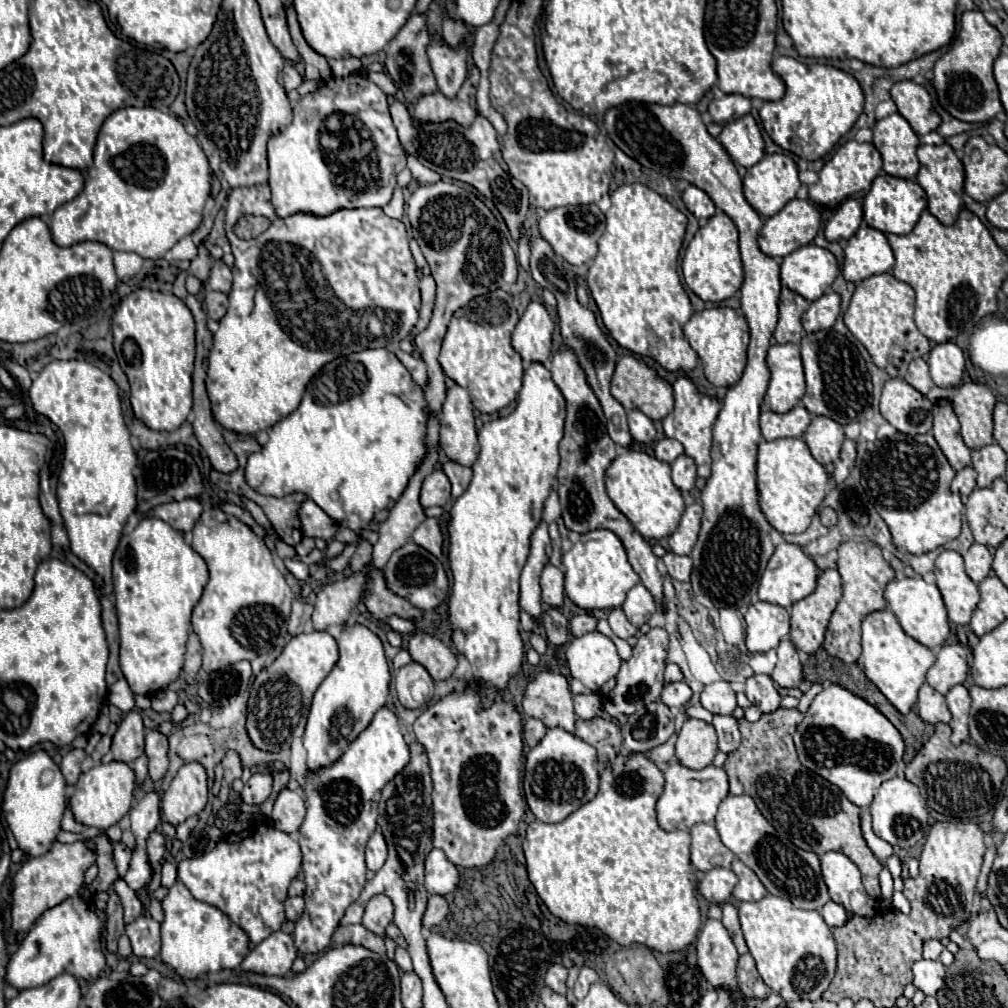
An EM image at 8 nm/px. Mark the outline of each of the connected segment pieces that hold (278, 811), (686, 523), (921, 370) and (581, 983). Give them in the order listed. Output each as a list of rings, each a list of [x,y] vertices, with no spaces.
[[[282,789],[274,801],[270,821],[284,833],[296,833],[306,817],[306,805],[302,797],[290,789]]]
[[[692,503],[682,513],[682,521],[678,529],[670,535],[670,549],[676,555],[690,555],[692,547],[696,545],[698,531],[700,531],[700,519],[702,519],[702,505]]]
[[[914,359],[908,367],[908,373],[904,377],[914,389],[918,389],[922,395],[926,395],[934,383],[930,379],[930,373],[928,373],[928,363],[924,359]]]
[[[582,967],[582,969],[580,969],[580,975],[578,975],[578,979],[576,979],[576,985],[574,985],[574,995],[576,995],[576,999],[582,999],[582,997],[586,995],[588,987],[590,987],[592,983],[596,983],[596,981],[598,981],[598,973],[596,973],[594,969],[590,969],[590,967]]]

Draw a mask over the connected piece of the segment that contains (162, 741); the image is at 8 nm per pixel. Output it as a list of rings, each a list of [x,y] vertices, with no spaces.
[[[158,731],[146,733],[146,755],[150,759],[150,777],[154,785],[162,783],[162,777],[168,769],[168,737],[164,737]]]

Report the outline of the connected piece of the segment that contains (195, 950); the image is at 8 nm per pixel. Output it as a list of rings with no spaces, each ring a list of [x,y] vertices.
[[[176,881],[170,887],[168,895],[162,899],[162,911],[164,921],[160,923],[160,959],[164,963],[170,963],[178,971],[178,975],[186,979],[194,979],[202,973],[236,969],[246,953],[250,953],[246,933],[238,925],[234,925],[230,917],[220,909],[194,899],[192,893],[182,885],[182,881]]]

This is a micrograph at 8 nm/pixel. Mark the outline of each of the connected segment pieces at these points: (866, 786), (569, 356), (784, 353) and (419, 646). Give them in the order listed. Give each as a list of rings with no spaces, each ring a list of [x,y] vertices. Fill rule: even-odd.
[[[830,685],[820,695],[816,695],[816,699],[808,707],[802,723],[796,727],[794,745],[798,751],[798,759],[806,769],[818,773],[820,777],[824,777],[830,783],[834,783],[836,787],[840,787],[840,791],[854,805],[858,805],[862,809],[866,809],[872,803],[876,789],[886,779],[896,777],[898,763],[902,761],[902,755],[904,755],[904,741],[902,741],[902,735],[898,733],[898,729],[874,705],[866,703],[862,697],[854,695],[852,691],[848,691],[840,685]]]
[[[562,347],[558,353],[552,355],[550,373],[558,389],[562,391],[566,399],[566,425],[564,425],[564,437],[560,441],[560,467],[558,467],[558,497],[562,505],[562,519],[570,531],[576,533],[588,533],[594,529],[610,529],[614,531],[628,553],[628,561],[634,567],[634,571],[640,575],[642,583],[654,593],[658,603],[662,601],[662,575],[656,567],[658,557],[652,553],[652,547],[644,537],[632,527],[626,515],[618,511],[618,507],[612,503],[612,499],[606,493],[604,485],[604,473],[610,467],[610,463],[616,457],[616,443],[606,433],[606,417],[602,413],[602,407],[598,399],[594,397],[594,391],[590,385],[586,385],[586,377],[582,369],[578,369],[578,361],[574,357],[572,349]]]
[[[776,343],[768,349],[768,367],[772,373],[764,405],[770,411],[786,413],[794,409],[806,391],[800,347],[794,343]]]
[[[414,633],[408,641],[408,653],[414,661],[426,667],[434,681],[448,679],[456,669],[456,655],[432,635]]]

